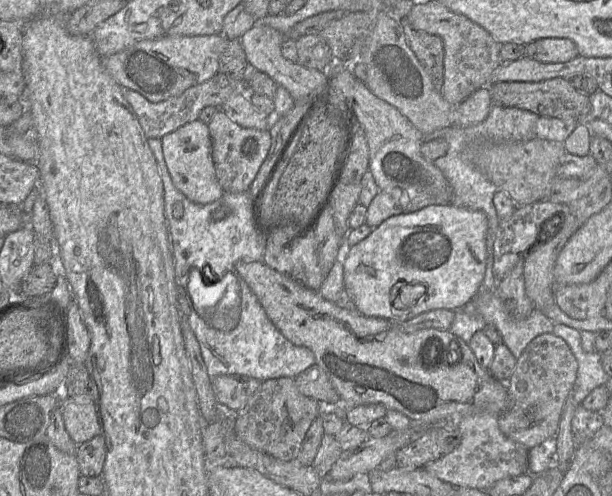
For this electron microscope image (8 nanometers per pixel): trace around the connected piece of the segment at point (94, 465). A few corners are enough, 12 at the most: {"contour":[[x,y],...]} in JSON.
{"contour":[[103,434],[76,448],[80,473],[100,477],[107,448]]}

